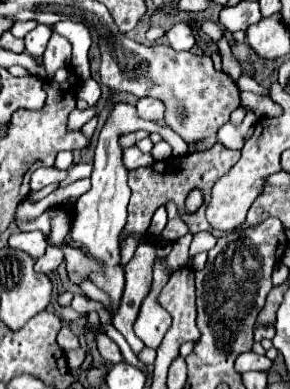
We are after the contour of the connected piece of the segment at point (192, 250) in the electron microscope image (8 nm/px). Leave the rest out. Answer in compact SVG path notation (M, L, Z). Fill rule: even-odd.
M207 231L197 233L197 235L193 235L191 247L189 247L189 255L195 257L195 255L201 253L201 251L209 251L209 249L213 249L215 243L217 243L217 239L215 239L211 233L207 233Z

